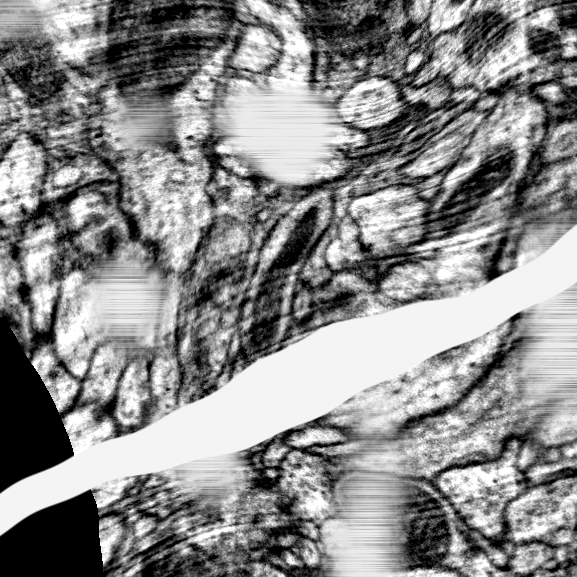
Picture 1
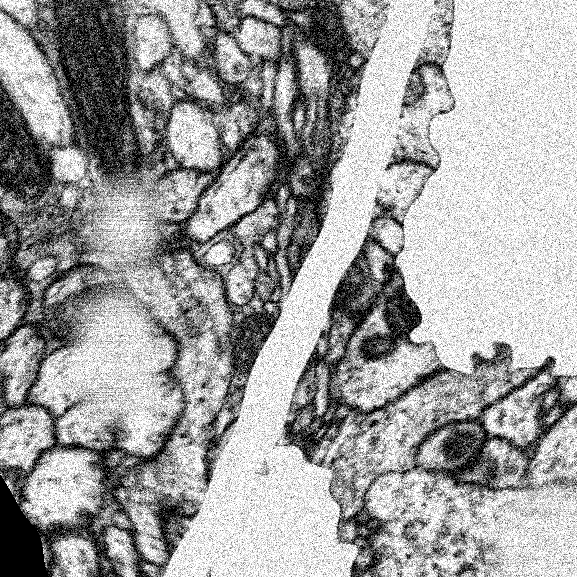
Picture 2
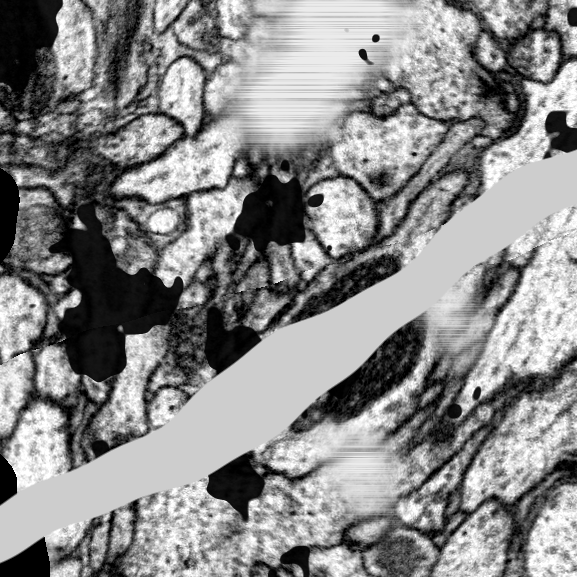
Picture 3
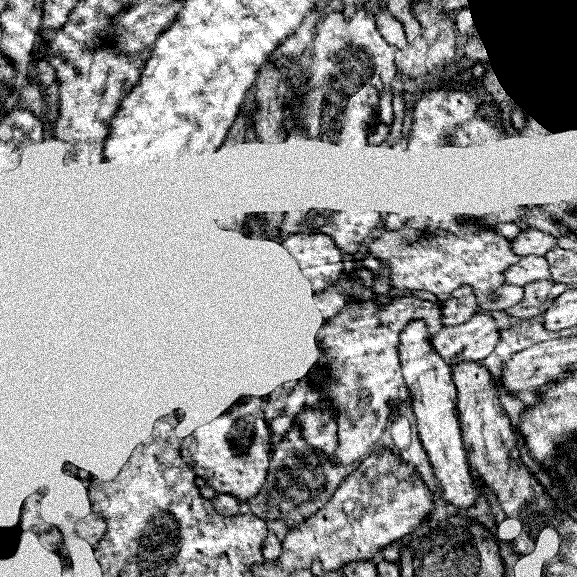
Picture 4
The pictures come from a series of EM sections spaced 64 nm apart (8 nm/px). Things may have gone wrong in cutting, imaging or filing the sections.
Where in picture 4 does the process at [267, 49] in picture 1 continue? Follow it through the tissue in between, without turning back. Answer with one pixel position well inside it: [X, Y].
[574, 304]

